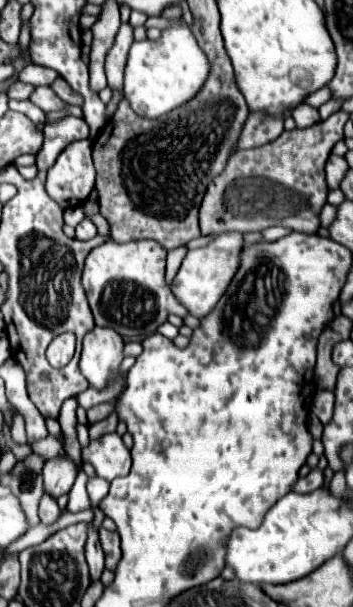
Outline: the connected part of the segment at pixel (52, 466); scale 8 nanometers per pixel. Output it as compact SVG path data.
M57 456L45 462L43 468L43 480L45 480L45 490L53 494L53 498L59 498L67 494L77 478L77 472L81 470L79 464L75 464L69 456Z

